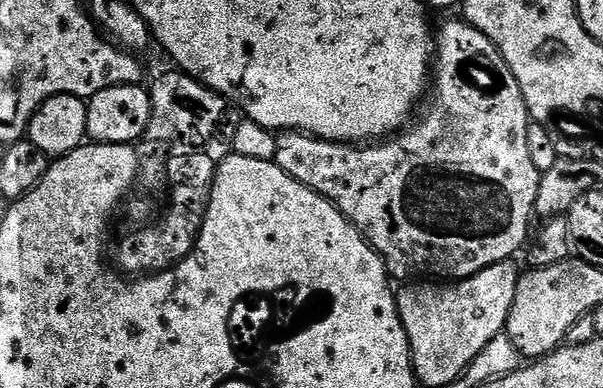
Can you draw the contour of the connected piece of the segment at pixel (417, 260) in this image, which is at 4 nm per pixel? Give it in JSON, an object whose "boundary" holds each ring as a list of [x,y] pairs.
{"boundary":[[[457,17],[453,23],[444,23],[440,27],[440,32],[438,30],[435,32],[434,86],[430,91],[430,99],[431,95],[432,108],[425,113],[421,123],[414,124],[415,122],[413,122],[411,126],[401,130],[395,137],[389,138],[387,141],[377,142],[375,145],[331,143],[329,139],[317,139],[314,135],[298,131],[285,131],[276,135],[274,162],[278,165],[278,169],[282,169],[282,173],[294,177],[294,181],[306,185],[306,189],[316,191],[323,199],[331,199],[338,210],[361,231],[364,240],[379,253],[381,259],[384,260],[385,267],[388,268],[389,276],[393,280],[416,281],[424,276],[435,277],[440,281],[469,279],[470,276],[477,275],[479,271],[490,265],[498,265],[502,261],[512,259],[515,256],[515,251],[520,246],[523,248],[530,239],[528,222],[534,219],[538,185],[542,173],[538,169],[534,169],[534,161],[530,161],[530,149],[527,148],[526,129],[530,122],[528,106],[522,97],[522,89],[518,85],[514,73],[506,65],[502,53],[493,45],[490,37],[486,37],[486,33],[482,33],[463,18]]]}

